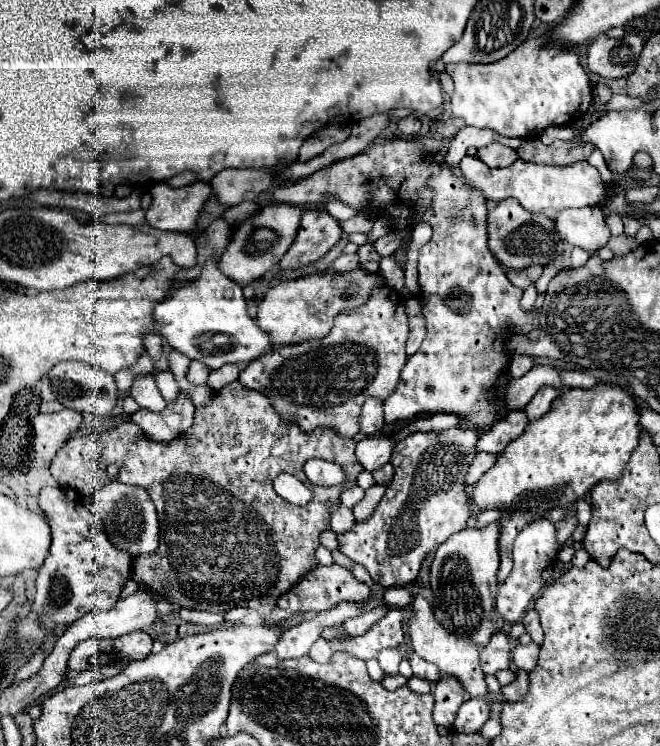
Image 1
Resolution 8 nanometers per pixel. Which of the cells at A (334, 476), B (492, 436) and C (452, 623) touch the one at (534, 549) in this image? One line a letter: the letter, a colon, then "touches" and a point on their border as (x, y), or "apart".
A: apart
B: apart
C: touches (495, 606)

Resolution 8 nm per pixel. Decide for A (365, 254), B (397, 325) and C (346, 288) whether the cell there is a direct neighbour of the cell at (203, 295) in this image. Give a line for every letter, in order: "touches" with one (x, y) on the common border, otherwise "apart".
A: apart
B: touches (258, 356)
C: touches (263, 332)

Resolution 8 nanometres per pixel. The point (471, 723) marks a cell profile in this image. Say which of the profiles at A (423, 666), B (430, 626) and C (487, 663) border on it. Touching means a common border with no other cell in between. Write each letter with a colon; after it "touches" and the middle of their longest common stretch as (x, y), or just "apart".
A: apart
B: touches (479, 696)
C: apart

